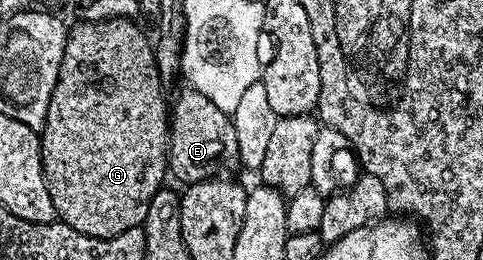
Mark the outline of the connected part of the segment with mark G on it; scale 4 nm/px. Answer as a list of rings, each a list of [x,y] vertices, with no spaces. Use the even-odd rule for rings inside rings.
[[[113,16],[110,20],[83,20],[68,29],[67,46],[63,50],[63,62],[59,66],[59,78],[47,106],[47,122],[41,127],[41,165],[45,175],[45,185],[51,194],[51,202],[57,211],[57,220],[88,236],[111,238],[132,228],[140,228],[147,218],[147,206],[151,198],[167,180],[167,157],[169,155],[169,113],[166,89],[161,83],[161,75],[155,62],[154,45],[145,37],[136,19],[124,20]]]

